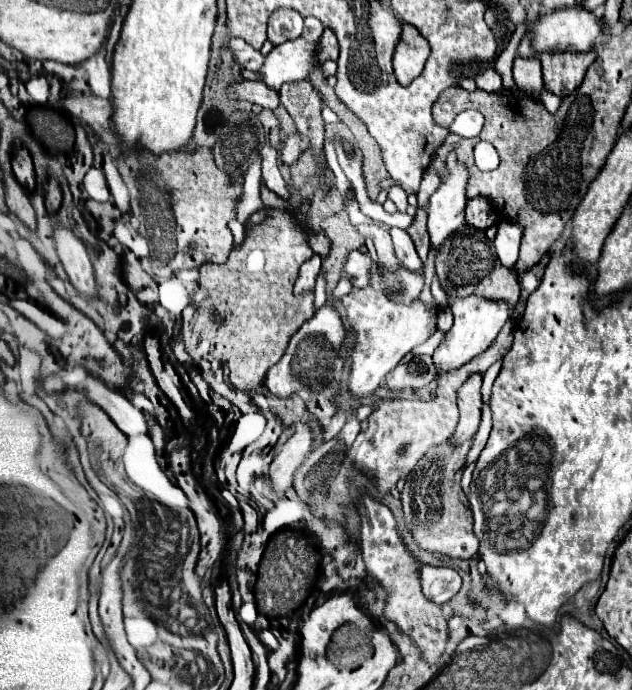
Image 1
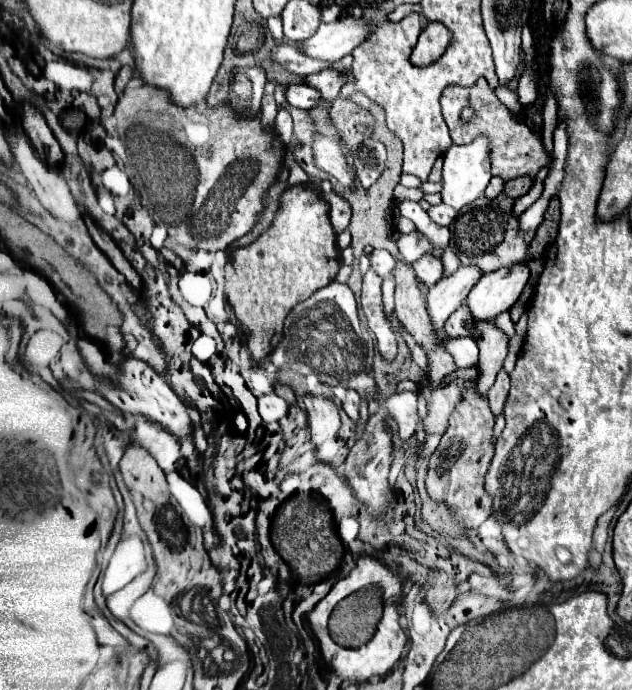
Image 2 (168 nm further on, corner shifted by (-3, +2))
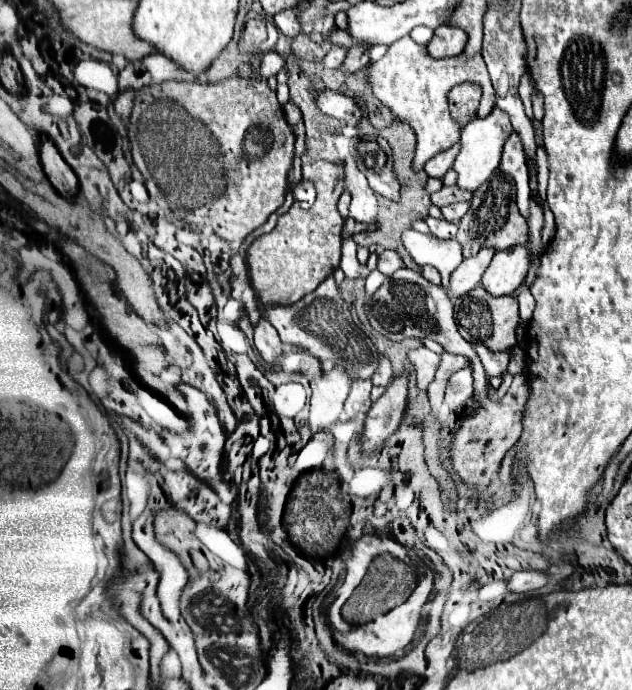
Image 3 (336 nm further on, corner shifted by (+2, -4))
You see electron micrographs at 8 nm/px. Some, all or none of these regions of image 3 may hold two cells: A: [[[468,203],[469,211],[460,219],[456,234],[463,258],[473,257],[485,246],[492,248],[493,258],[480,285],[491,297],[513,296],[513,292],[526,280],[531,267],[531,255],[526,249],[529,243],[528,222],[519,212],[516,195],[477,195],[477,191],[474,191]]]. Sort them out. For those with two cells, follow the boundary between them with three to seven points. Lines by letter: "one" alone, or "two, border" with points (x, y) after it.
A: two, border (525, 246), (519, 244), (494, 252)

